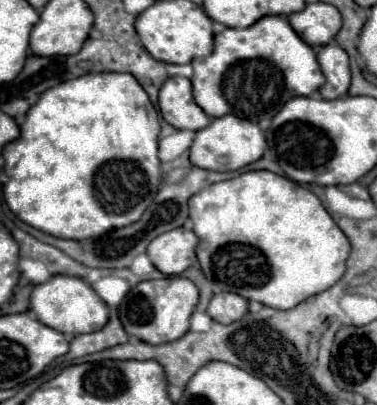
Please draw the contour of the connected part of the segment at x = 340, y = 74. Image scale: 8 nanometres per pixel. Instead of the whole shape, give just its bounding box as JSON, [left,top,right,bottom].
[317,43,351,99]

